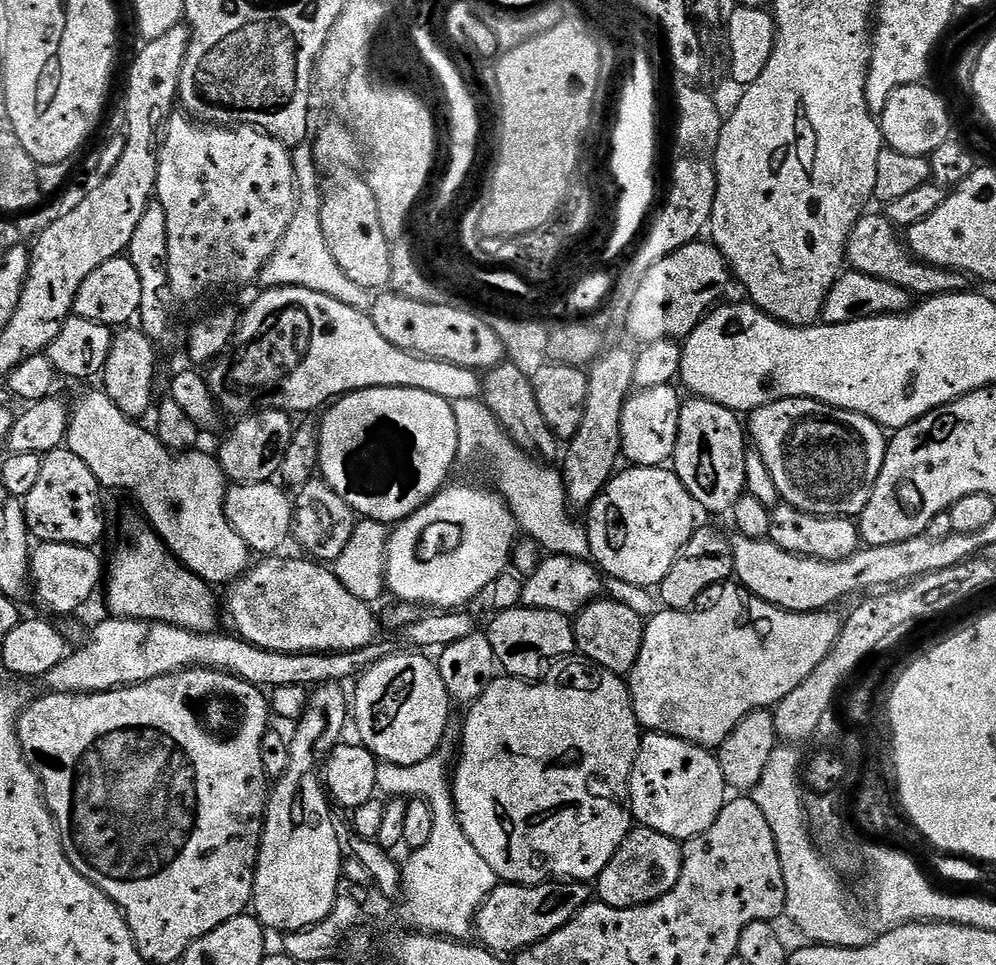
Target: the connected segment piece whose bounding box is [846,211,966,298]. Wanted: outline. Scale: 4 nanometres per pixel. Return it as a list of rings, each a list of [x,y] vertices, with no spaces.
[[[879,211],[871,212],[860,216],[850,230],[846,264],[851,271],[882,278],[882,282],[894,282],[894,286],[902,286],[902,290],[912,293],[916,298],[944,296],[948,292],[965,291],[965,273],[958,272],[954,268],[939,268],[919,260],[912,255],[912,249],[902,239],[898,229]]]

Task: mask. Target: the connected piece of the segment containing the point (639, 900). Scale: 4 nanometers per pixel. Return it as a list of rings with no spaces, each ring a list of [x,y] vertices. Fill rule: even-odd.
[[[633,827],[622,846],[618,846],[614,858],[610,858],[606,870],[602,870],[595,881],[594,888],[600,891],[599,903],[615,908],[636,908],[640,904],[654,902],[674,890],[683,865],[681,841],[672,840],[666,834],[658,834],[658,830]]]

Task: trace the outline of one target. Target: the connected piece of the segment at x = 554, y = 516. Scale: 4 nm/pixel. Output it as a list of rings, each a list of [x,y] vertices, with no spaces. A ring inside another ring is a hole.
[[[462,398],[462,402],[452,402],[454,418],[458,422],[458,442],[460,451],[466,457],[485,456],[490,467],[496,471],[495,487],[507,501],[517,525],[524,528],[552,554],[584,558],[589,555],[588,529],[583,523],[575,524],[564,520],[568,516],[570,501],[564,478],[547,463],[533,458],[525,452],[498,422],[498,418],[483,399]]]

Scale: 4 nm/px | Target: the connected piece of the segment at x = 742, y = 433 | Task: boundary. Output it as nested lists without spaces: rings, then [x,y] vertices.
[[[688,398],[680,405],[678,422],[678,449],[674,457],[676,477],[690,490],[701,509],[708,512],[731,513],[740,497],[745,495],[746,428],[741,417],[729,408],[718,406],[703,398]]]

